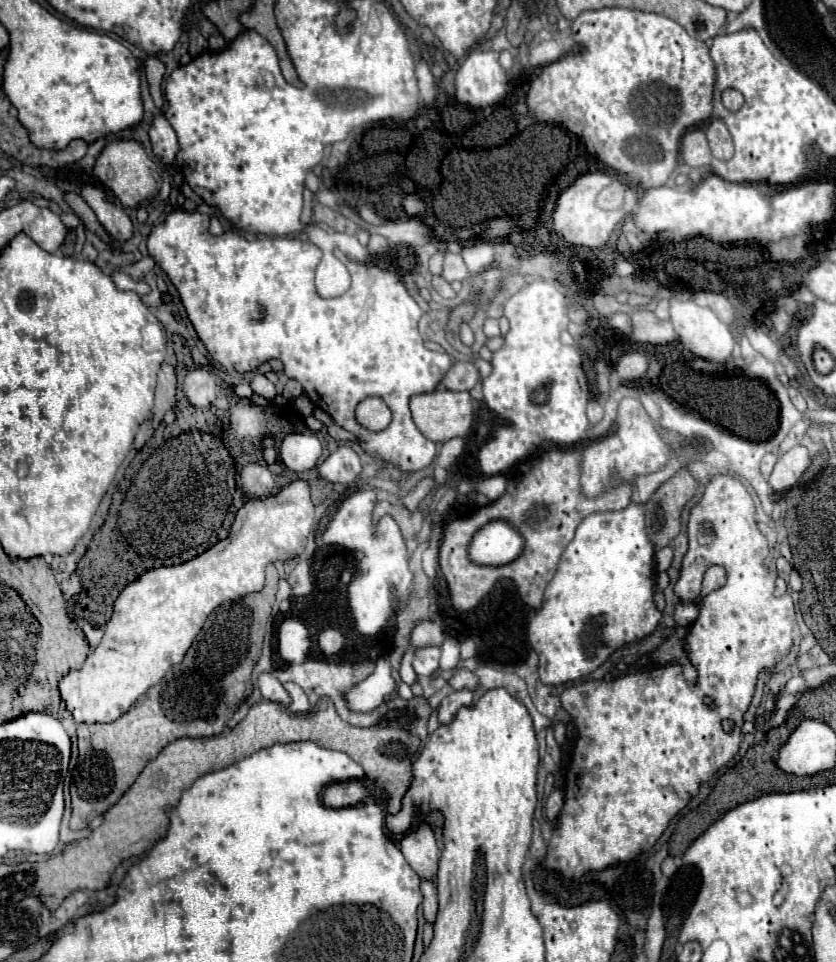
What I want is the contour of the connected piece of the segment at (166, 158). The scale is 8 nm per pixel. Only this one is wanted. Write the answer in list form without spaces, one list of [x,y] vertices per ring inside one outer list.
[[[163,115],[153,119],[153,125],[149,129],[151,145],[153,145],[153,155],[163,163],[163,165],[175,165],[175,155],[177,155],[177,137],[173,127],[167,123]]]

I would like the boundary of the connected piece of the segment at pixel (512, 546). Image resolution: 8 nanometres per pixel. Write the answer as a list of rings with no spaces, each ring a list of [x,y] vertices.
[[[493,521],[475,533],[469,557],[479,565],[505,565],[523,551],[523,537],[511,525]]]

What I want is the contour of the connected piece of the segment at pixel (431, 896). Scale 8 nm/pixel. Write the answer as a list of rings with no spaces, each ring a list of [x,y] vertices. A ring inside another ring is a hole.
[[[421,879],[421,893],[423,893],[423,915],[429,923],[435,921],[437,915],[437,891],[429,879]]]

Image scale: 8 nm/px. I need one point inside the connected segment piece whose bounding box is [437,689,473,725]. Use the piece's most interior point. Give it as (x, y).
(452, 703)

